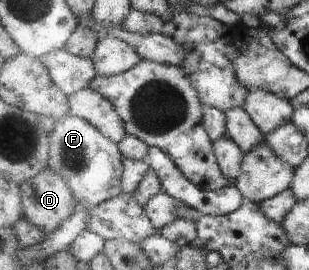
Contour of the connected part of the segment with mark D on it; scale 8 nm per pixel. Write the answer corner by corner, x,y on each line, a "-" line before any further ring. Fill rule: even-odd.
51,167
21,187
25,217
47,235
58,230
79,206
70,186

